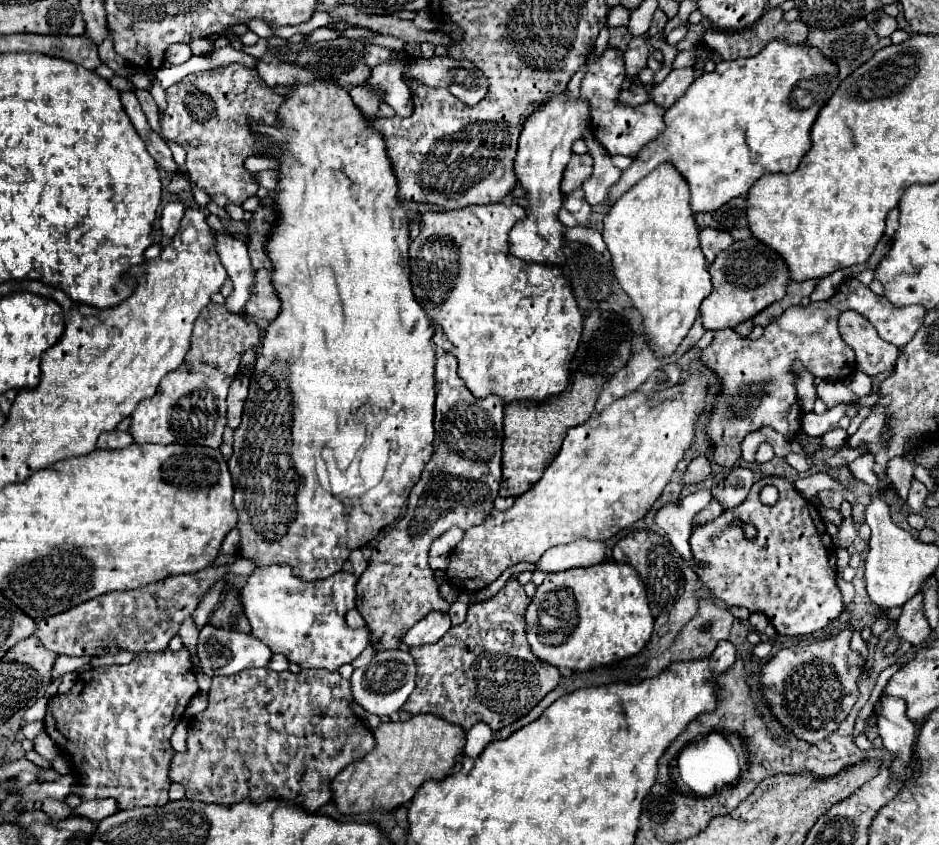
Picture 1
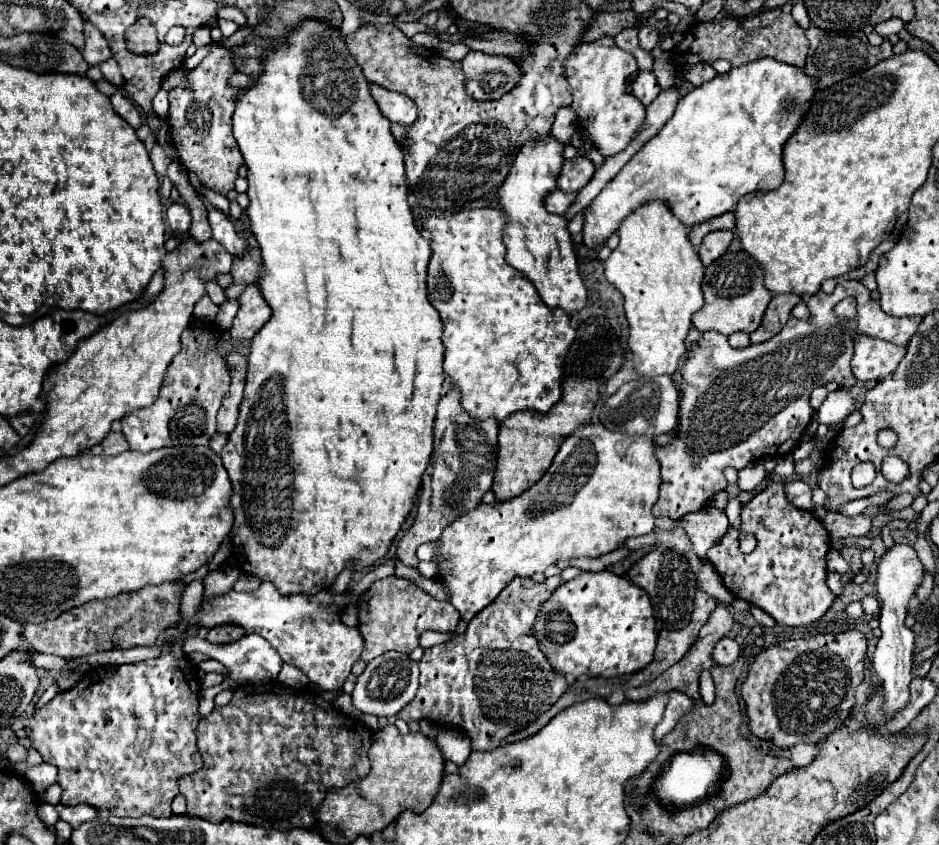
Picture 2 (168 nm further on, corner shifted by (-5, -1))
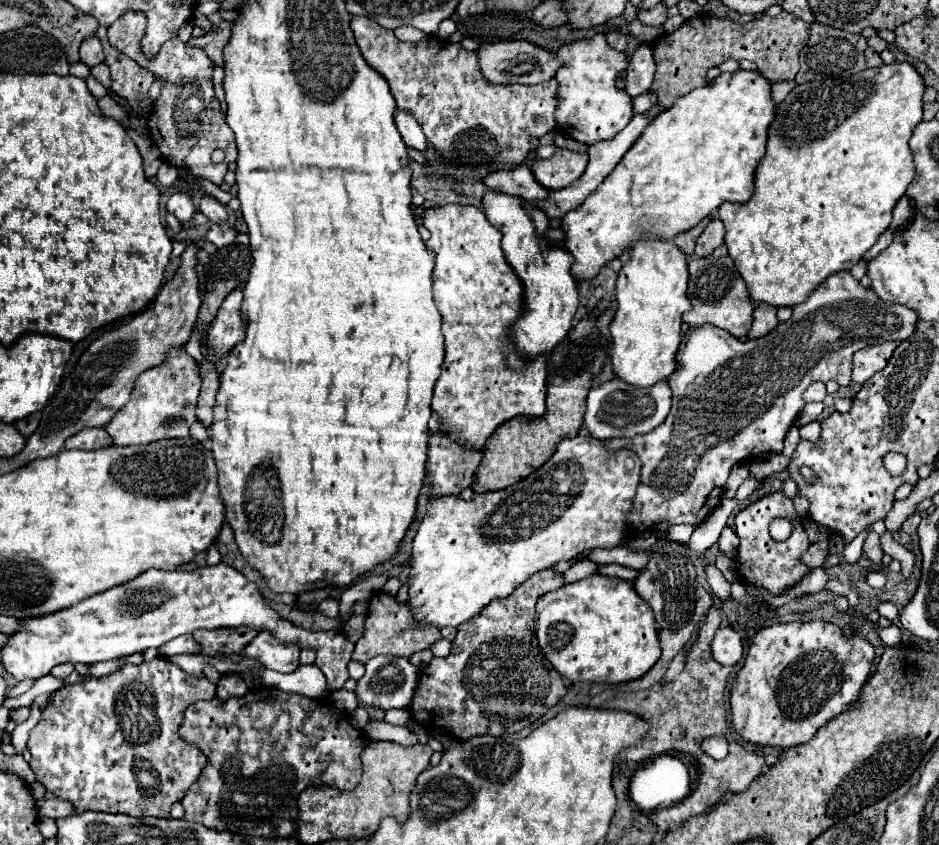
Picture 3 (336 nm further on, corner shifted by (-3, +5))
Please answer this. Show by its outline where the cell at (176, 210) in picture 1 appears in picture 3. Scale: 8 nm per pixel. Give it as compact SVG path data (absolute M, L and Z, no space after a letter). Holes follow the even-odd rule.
M175 192L169 198L169 202L167 202L167 210L171 214L175 214L181 222L185 222L185 220L191 220L193 218L193 214L195 214L197 208L195 208L193 200L185 192Z

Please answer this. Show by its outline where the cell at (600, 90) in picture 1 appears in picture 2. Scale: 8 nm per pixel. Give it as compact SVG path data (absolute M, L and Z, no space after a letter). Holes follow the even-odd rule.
M607 36L599 38L599 42L581 44L565 62L565 74L573 88L571 108L575 110L581 128L589 132L593 144L603 156L623 152L645 122L645 106L633 94L626 93L627 79L635 71L635 56L619 50L615 40Z

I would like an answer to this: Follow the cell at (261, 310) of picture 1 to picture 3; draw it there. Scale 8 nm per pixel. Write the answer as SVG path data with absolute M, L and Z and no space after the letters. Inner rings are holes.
M237 288L225 298L217 316L209 324L205 346L209 356L213 356L215 360L227 356L229 350L233 350L245 338L245 320L241 318L239 312L241 302L243 302L243 292L241 288Z

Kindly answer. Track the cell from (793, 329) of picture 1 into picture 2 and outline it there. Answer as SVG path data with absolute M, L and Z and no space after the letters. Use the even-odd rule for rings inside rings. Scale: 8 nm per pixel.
M845 280L835 286L833 294L825 294L819 290L817 294L805 298L813 316L811 324L791 316L789 322L783 326L783 330L763 344L751 344L747 348L731 348L727 342L727 336L719 332L703 332L703 338L697 340L697 348L691 348L689 358L681 364L679 372L675 374L675 384L681 390L681 404L679 404L681 428L679 428L677 440L673 440L667 446L659 446L657 450L657 458L661 464L661 494L657 504L653 506L653 514L657 518L677 520L689 512L701 510L715 492L727 486L727 480L723 478L723 470L727 466L741 470L749 462L763 456L779 458L779 456L791 454L795 444L799 444L805 428L811 422L813 410L807 410L807 398L811 390L827 382L837 382L845 388L857 382L851 372L853 334L833 314L833 306L841 302L843 296L855 296L859 330L869 336L875 336L891 344L907 346L911 336L919 328L921 318L915 318L915 316L895 318L895 316L883 314L883 310L879 310L879 300L873 300L871 292L859 280Z

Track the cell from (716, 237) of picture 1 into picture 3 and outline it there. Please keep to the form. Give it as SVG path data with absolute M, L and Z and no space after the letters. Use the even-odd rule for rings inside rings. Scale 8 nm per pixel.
M711 216L709 224L705 226L705 230L701 232L701 236L697 238L697 248L695 248L695 256L703 258L703 256L709 256L717 246L723 244L723 236L725 236L725 230L723 230L723 224L717 216Z

